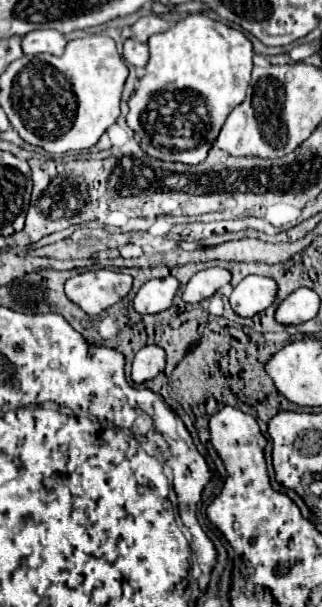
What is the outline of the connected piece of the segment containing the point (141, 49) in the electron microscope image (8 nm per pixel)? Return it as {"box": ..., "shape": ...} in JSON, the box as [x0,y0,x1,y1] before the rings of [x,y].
{"box":[124,40,150,68],"shape":[[[126,40],[124,42],[124,60],[136,68],[144,68],[148,64],[148,58],[150,58],[150,52],[148,52],[148,46],[142,44],[142,42],[136,42],[136,40]]]}

